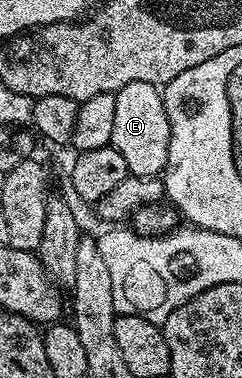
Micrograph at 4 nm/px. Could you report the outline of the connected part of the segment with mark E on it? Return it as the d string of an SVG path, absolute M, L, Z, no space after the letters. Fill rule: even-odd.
M125 83L115 94L117 107L113 118L111 148L121 151L125 167L130 175L157 177L163 172L169 159L169 115L165 115L165 103L160 86L153 83Z

